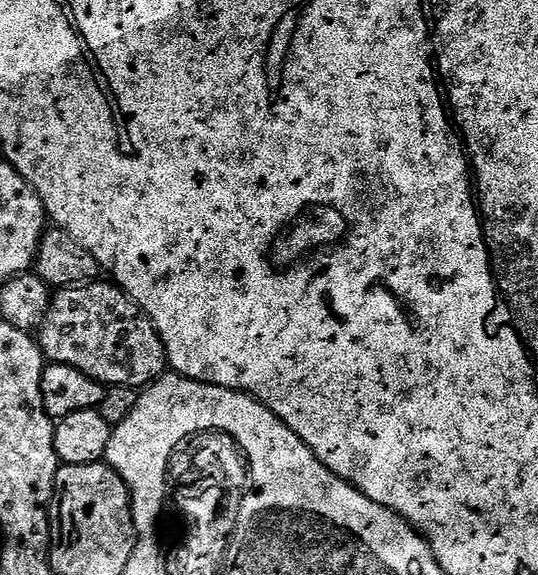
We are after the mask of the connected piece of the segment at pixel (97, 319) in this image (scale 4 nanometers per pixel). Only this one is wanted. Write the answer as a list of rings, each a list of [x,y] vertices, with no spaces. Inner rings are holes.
[[[93,281],[87,288],[60,288],[51,295],[48,311],[38,325],[40,351],[49,363],[78,368],[78,372],[82,372],[105,388],[129,386],[132,390],[139,391],[145,386],[152,385],[165,373],[164,345],[160,343],[156,329],[143,310],[119,286],[100,281]]]

